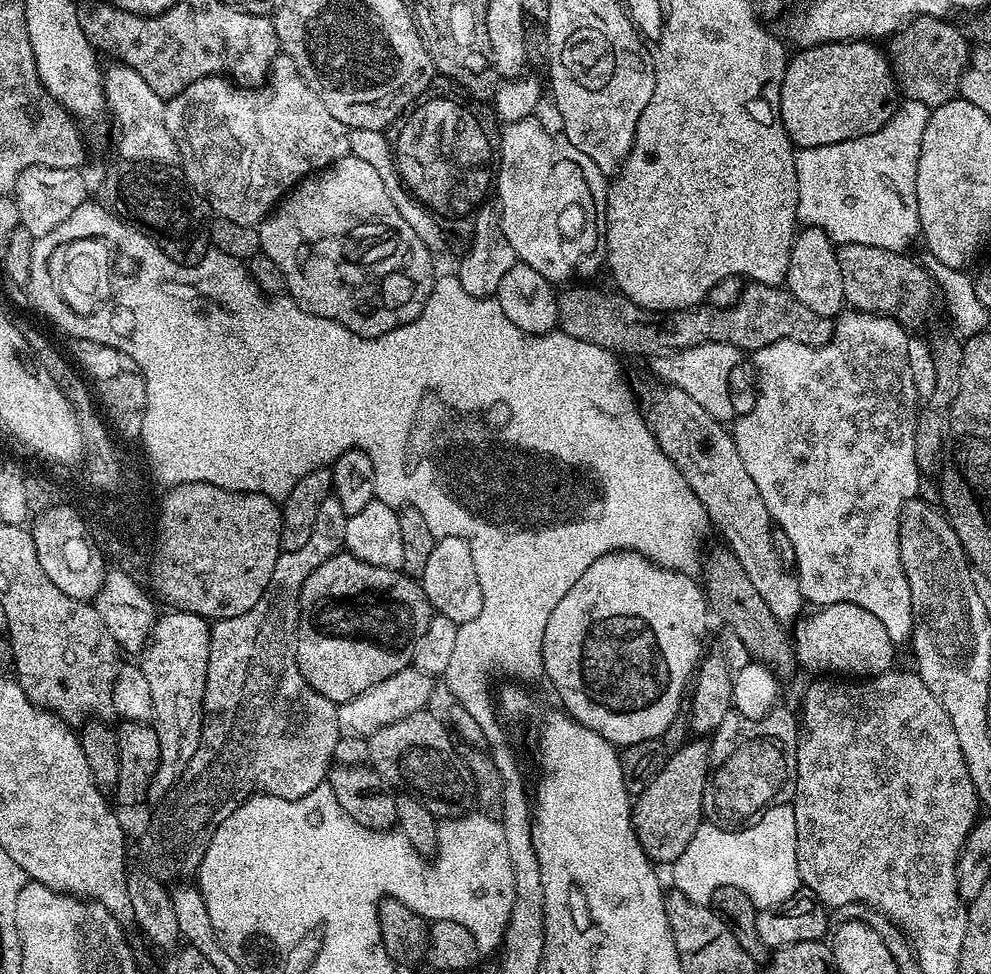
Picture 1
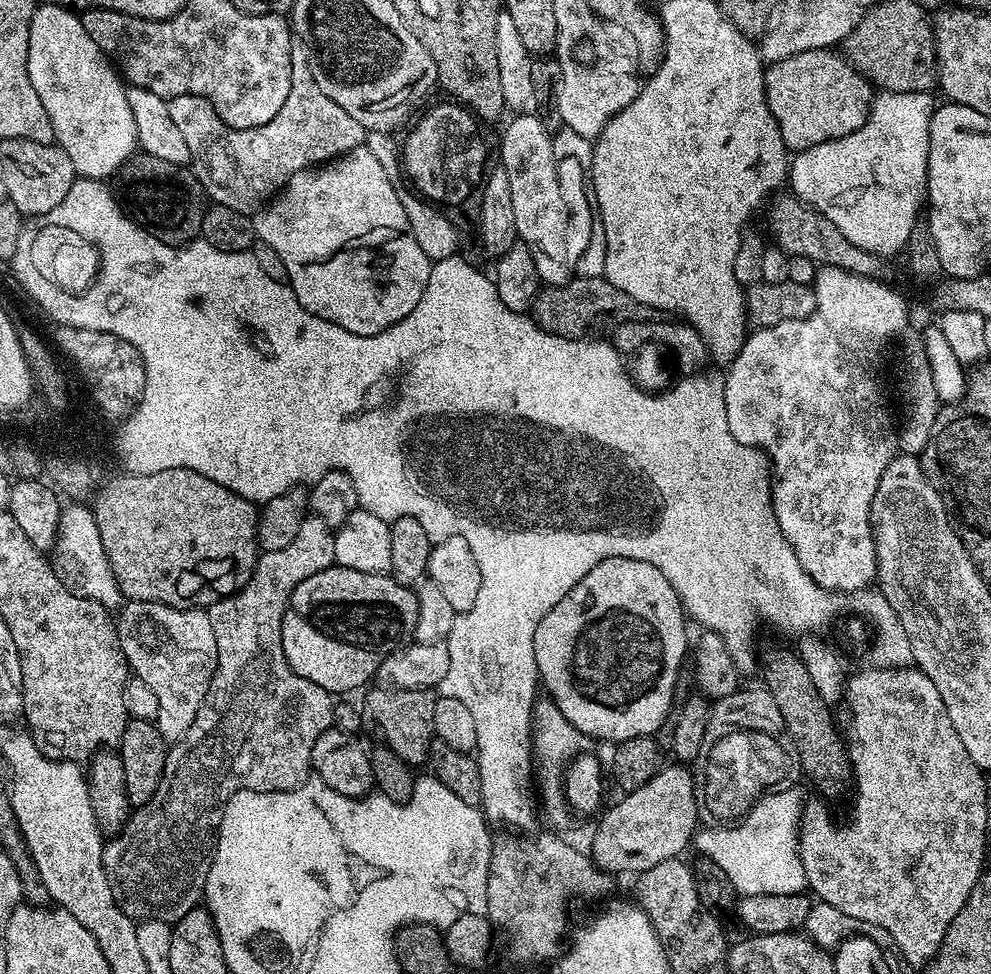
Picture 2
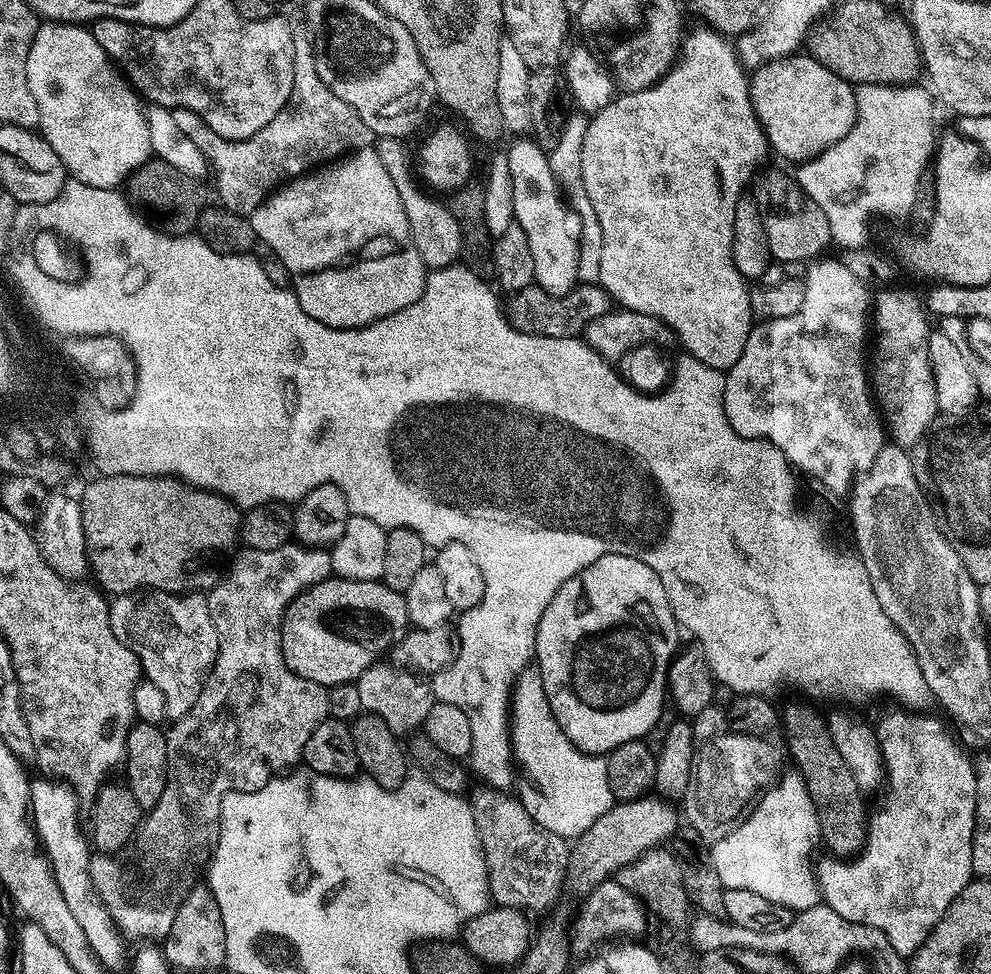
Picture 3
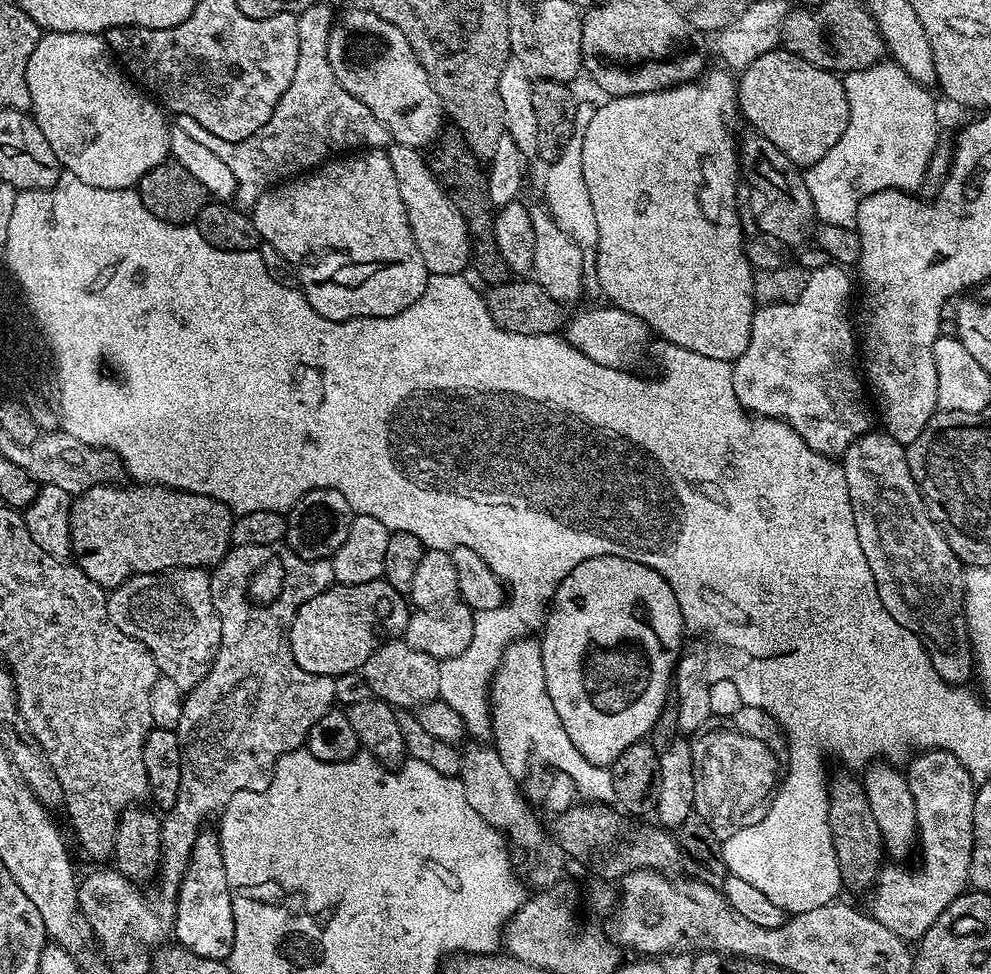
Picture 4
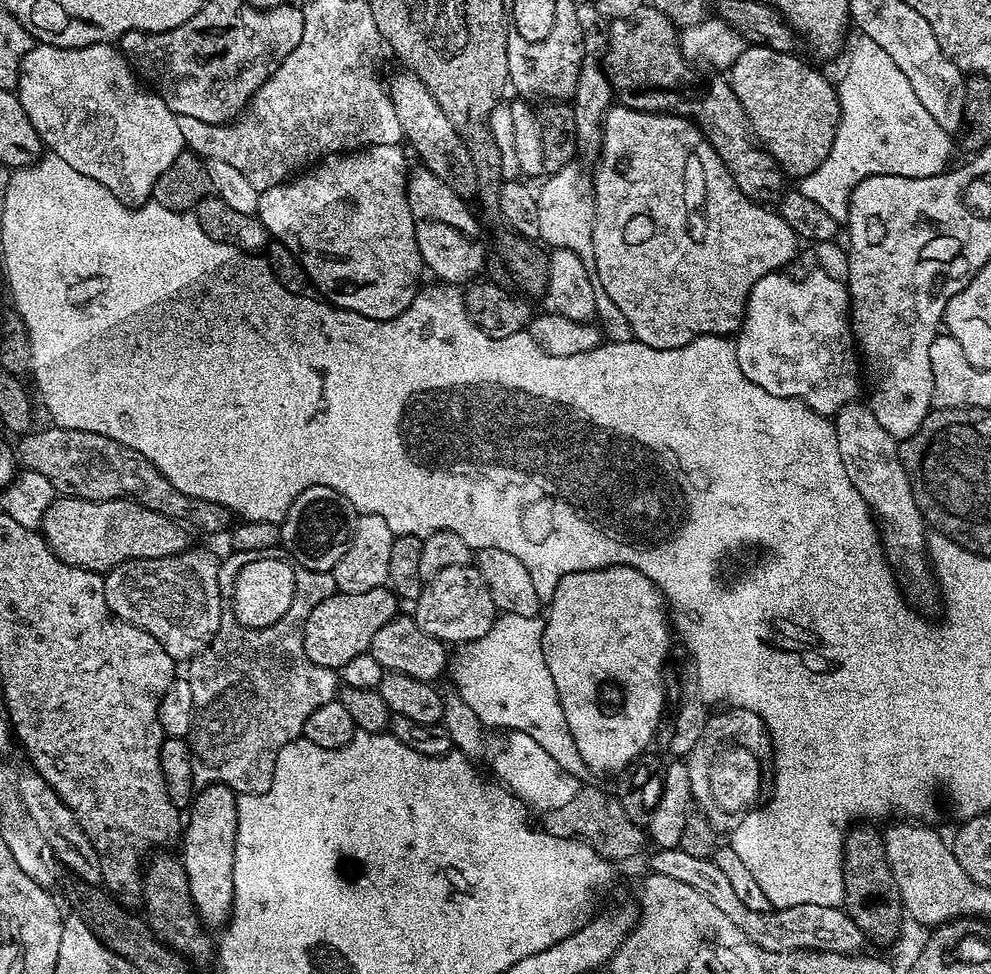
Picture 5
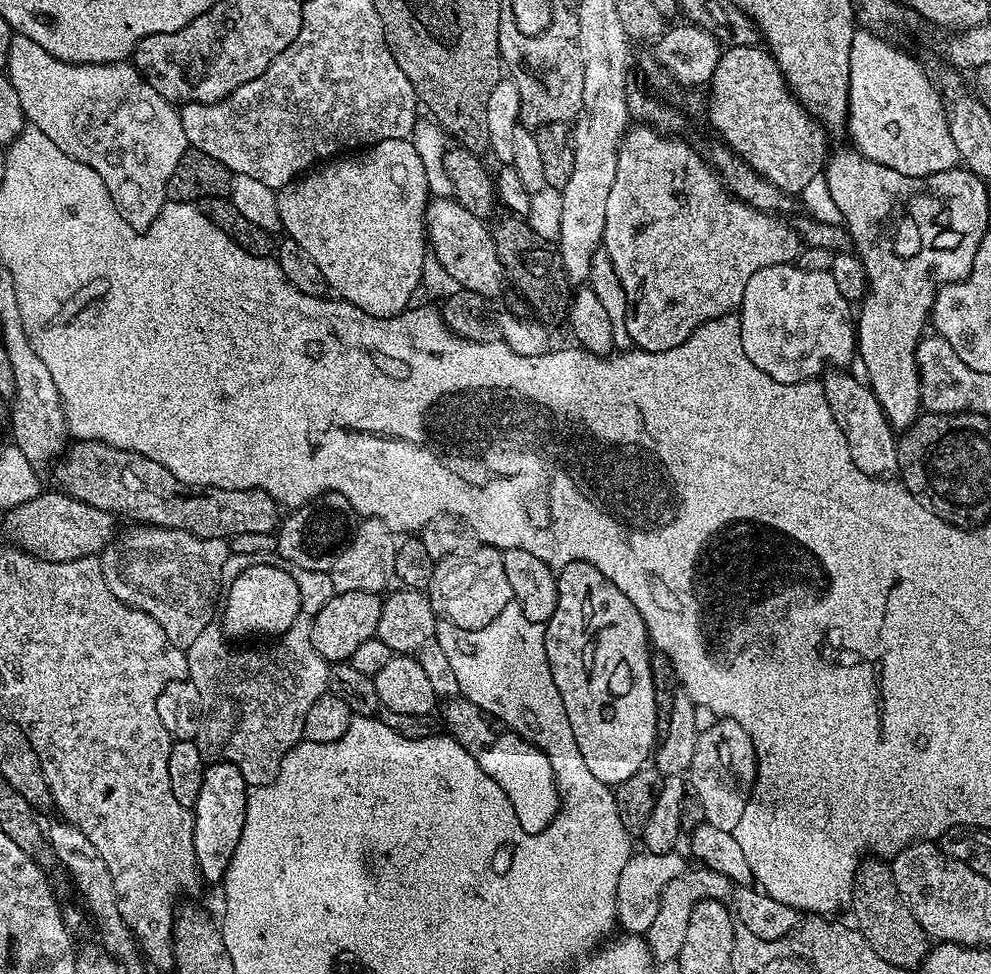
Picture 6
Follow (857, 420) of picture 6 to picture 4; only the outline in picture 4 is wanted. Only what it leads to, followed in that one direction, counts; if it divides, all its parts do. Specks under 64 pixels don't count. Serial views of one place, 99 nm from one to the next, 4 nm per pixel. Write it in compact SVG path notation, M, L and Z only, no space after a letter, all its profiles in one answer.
M869 430L844 451L842 467L854 514L854 530L858 532L858 546L862 546L862 554L866 556L866 566L873 575L880 604L900 628L910 630L910 634L920 639L932 669L946 684L963 685L963 680L973 679L974 657L968 639L968 624L964 620L962 565L938 526L928 516L918 486L910 474L905 445L883 431Z

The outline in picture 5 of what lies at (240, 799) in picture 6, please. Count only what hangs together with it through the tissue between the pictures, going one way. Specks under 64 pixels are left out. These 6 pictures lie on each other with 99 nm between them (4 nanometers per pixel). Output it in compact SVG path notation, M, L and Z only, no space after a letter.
M225 784L201 787L193 795L182 828L182 863L189 880L190 898L196 912L209 929L227 925L234 902L234 846L238 832L237 793Z

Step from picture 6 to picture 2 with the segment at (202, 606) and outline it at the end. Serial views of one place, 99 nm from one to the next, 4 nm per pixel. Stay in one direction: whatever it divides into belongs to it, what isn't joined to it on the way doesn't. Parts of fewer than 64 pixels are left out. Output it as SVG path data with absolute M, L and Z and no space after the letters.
M133 600L125 603L119 611L118 631L122 654L128 660L128 667L134 673L135 679L146 682L146 686L150 686L150 690L154 690L154 695L158 697L160 709L154 721L156 729L160 731L165 742L183 740L194 726L194 718L216 673L218 642L214 638L214 626L210 626L207 611L203 608L171 608L165 604Z

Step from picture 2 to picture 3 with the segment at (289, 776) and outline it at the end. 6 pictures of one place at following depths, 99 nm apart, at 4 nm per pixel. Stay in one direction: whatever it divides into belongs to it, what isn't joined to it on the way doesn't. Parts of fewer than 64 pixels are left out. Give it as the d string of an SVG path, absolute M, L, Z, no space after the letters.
M289 542L274 550L254 550L247 549L241 551L239 555L231 561L232 573L225 575L215 588L207 593L206 603L208 613L212 619L214 630L218 634L218 654L212 664L212 670L208 673L204 687L198 694L198 702L187 712L181 720L175 721L167 733L168 738L168 781L166 790L162 790L162 798L158 798L158 806L147 809L143 813L139 827L132 833L127 844L115 854L96 854L93 855L90 864L91 878L96 887L96 893L102 895L108 888L124 888L124 884L118 880L120 876L126 880L126 890L136 904L136 908L142 908L144 912L166 912L170 918L175 918L178 910L191 892L201 883L202 873L206 865L211 861L213 852L216 851L216 843L220 837L220 807L222 798L231 792L253 792L262 786L266 786L271 780L277 779L281 774L295 769L301 763L306 741L310 734L321 722L329 719L328 714L328 689L323 688L318 682L310 682L298 674L294 674L286 666L282 646L280 645L280 623L284 620L284 611L288 609L288 603L300 592L304 592L310 586L318 582L329 579L333 575L332 553L320 546L309 546L299 542Z

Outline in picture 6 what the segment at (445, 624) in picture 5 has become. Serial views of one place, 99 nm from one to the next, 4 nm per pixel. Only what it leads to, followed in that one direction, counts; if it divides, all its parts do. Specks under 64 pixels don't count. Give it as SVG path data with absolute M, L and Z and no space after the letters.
M476 546L463 556L447 556L435 561L430 592L437 613L462 630L486 626L507 604L513 603L503 551L491 546Z

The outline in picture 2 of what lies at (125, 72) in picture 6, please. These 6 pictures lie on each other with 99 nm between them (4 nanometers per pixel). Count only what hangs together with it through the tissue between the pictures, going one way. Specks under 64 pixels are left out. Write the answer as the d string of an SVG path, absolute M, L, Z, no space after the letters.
M52 2L52 4L41 3L37 6L32 15L32 21L30 22L28 69L30 70L30 82L34 82L34 91L38 94L38 98L42 98L42 106L46 106L46 114L50 114L50 122L52 123L52 133L54 135L55 143L58 145L60 151L66 154L66 158L70 158L70 162L74 166L77 177L86 180L98 180L101 182L115 177L116 173L119 172L120 167L134 155L138 148L134 114L130 110L130 102L128 101L125 81L122 79L119 71L114 67L111 59L105 56L103 50L96 45L94 38L90 38L90 34L86 34L86 29L82 27L79 15L77 15L73 9L64 8L59 2Z

